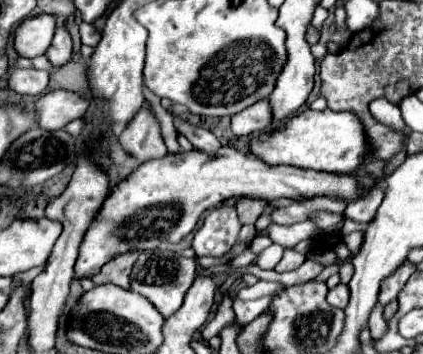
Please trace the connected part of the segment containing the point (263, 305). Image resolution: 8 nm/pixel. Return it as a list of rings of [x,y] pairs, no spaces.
[[[279,292],[253,301],[241,301],[238,297],[234,297],[233,310],[235,312],[237,324],[240,325],[240,327],[244,327],[253,321],[267,309],[273,296],[278,293]]]

